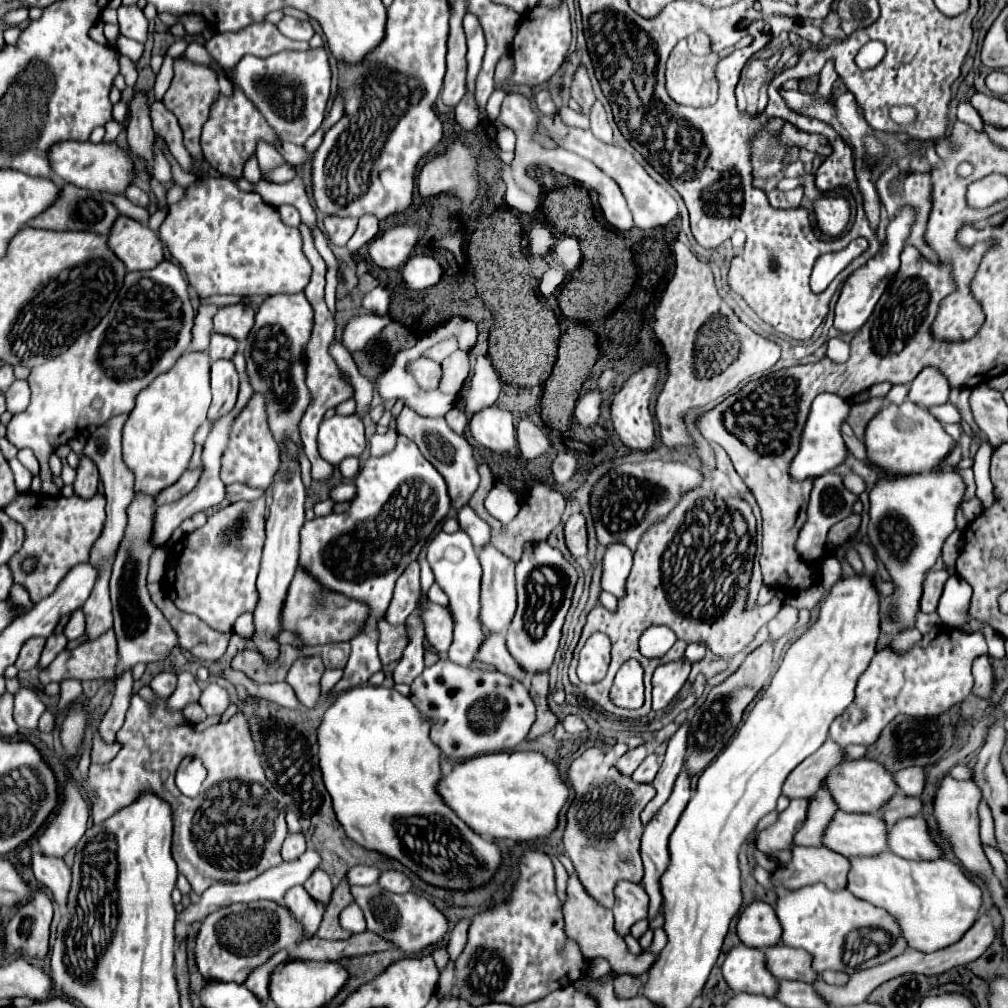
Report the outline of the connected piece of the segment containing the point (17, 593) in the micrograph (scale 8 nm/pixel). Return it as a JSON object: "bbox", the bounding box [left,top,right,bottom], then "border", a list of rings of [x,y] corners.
{"bbox":[10,586,34,610],"border":[[[12,586],[10,590],[10,602],[14,602],[14,606],[26,606],[26,610],[30,610],[34,604],[28,598],[28,592],[22,586]]]}

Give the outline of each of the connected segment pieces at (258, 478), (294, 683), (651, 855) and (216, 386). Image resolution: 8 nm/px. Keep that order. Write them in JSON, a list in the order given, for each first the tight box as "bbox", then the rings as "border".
[{"bbox":[222,394,280,488],"border":[[[254,394],[250,404],[236,418],[230,444],[222,456],[222,480],[224,482],[242,482],[252,488],[268,488],[274,480],[274,474],[280,466],[280,446],[274,442],[270,434],[270,426],[266,422],[266,398],[262,394]]]},{"bbox":[286,656,324,708],"border":[[[318,656],[298,658],[288,670],[286,682],[294,688],[298,700],[306,708],[314,708],[320,698],[320,678],[324,674],[324,664]]]},{"bbox":[642,772,690,920],"border":[[[680,772],[680,776],[676,778],[676,784],[674,784],[674,790],[672,790],[672,796],[668,798],[666,806],[660,808],[660,812],[654,816],[654,820],[646,826],[644,830],[644,836],[642,836],[642,860],[644,860],[644,888],[650,896],[650,910],[648,910],[648,920],[654,920],[654,916],[658,914],[658,910],[662,908],[662,892],[660,892],[660,876],[666,872],[666,866],[670,864],[670,850],[668,850],[668,840],[670,840],[670,834],[674,832],[674,826],[678,824],[678,818],[682,816],[682,810],[686,808],[686,802],[690,800],[690,778]]]},{"bbox":[208,360,238,422],"border":[[[232,360],[212,362],[210,382],[212,382],[212,404],[208,410],[208,418],[216,422],[222,414],[230,412],[236,404],[238,374],[234,370],[234,362]]]}]

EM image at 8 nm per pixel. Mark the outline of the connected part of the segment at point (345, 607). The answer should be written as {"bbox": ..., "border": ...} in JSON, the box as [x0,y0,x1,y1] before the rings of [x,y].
{"bbox":[282,568,366,646],"border":[[[300,568],[296,570],[296,576],[288,588],[288,596],[284,602],[282,626],[286,626],[284,630],[288,630],[288,632],[298,634],[306,646],[346,642],[360,632],[364,618],[366,618],[366,606],[364,604],[348,600],[342,594],[330,592],[330,590],[322,588],[304,570],[300,570]]]}

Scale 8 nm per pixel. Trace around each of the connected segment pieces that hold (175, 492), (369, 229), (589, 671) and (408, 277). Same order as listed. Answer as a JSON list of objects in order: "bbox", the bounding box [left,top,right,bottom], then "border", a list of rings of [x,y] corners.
[{"bbox":[154,468,200,506],"border":[[[200,468],[194,470],[194,472],[192,472],[192,470],[186,470],[186,472],[180,476],[178,482],[174,482],[174,484],[168,486],[168,488],[164,488],[164,490],[154,498],[156,504],[158,504],[158,506],[164,506],[164,504],[170,504],[170,502],[186,496],[186,494],[196,486],[198,478],[200,478]]]},{"bbox":[346,214,380,254],"border":[[[364,214],[364,216],[360,218],[360,222],[358,222],[358,230],[356,230],[354,236],[350,238],[350,242],[346,244],[348,250],[350,250],[352,254],[358,252],[364,244],[368,244],[368,242],[378,234],[378,230],[380,230],[380,220],[374,218],[372,214]]]},{"bbox":[578,634,610,684],"border":[[[592,634],[580,650],[578,678],[586,684],[600,682],[610,664],[610,638],[606,634]]]},{"bbox":[402,256,442,290],"border":[[[412,256],[402,268],[402,284],[406,290],[424,290],[438,284],[442,276],[440,264],[432,256]]]}]

